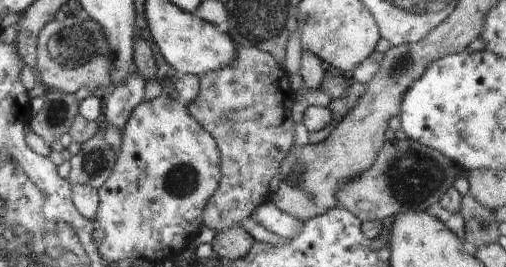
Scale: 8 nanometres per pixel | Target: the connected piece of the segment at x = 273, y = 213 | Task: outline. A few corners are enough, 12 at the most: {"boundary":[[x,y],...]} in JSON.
{"boundary":[[266,201],[251,218],[264,229],[286,239],[304,224]]}

